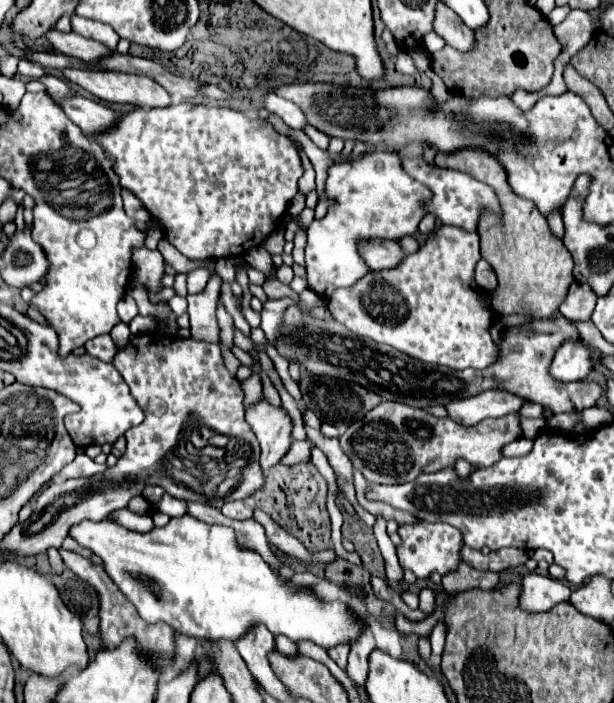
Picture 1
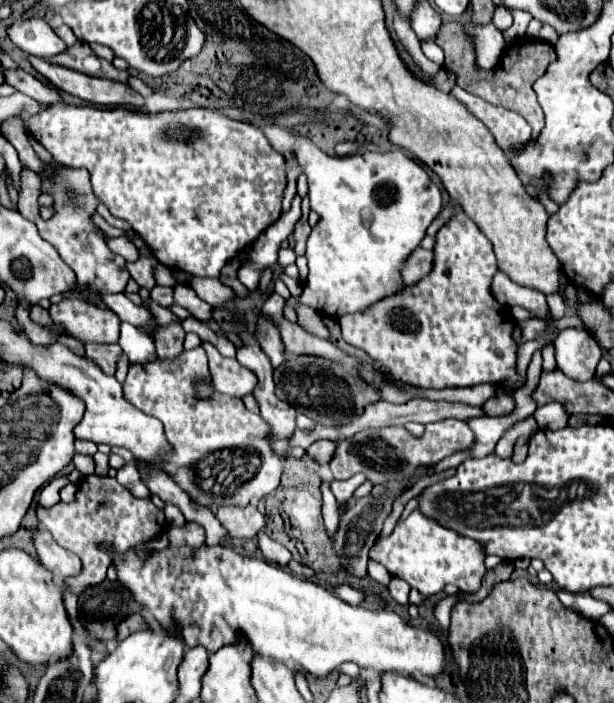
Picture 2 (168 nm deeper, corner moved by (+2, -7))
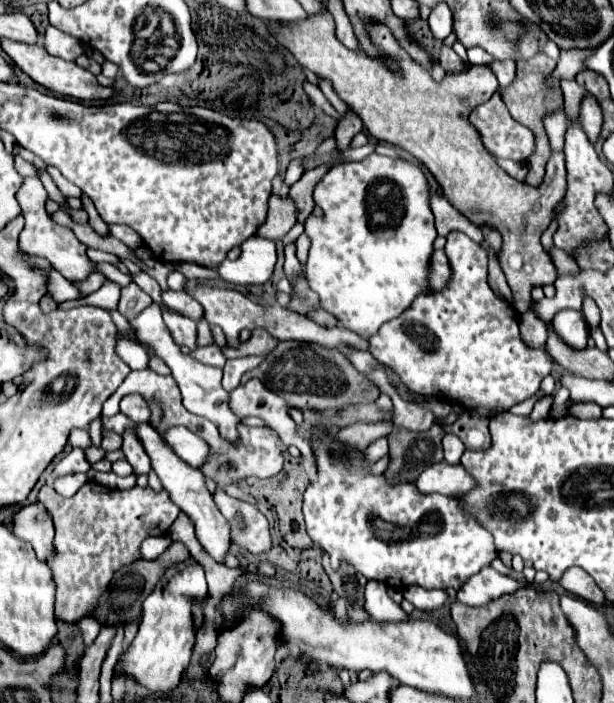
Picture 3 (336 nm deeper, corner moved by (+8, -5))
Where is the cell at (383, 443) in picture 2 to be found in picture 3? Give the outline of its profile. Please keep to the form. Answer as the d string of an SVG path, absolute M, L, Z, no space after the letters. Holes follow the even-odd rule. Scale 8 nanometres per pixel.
M386 387L382 391L386 391L394 401L394 425L404 425L412 431L428 431L434 425L434 415L430 411L404 401L392 387Z

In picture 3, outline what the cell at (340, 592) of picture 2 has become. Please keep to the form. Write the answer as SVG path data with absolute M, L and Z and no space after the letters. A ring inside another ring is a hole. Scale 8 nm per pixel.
M368 581L368 585L366 585L364 611L374 621L402 621L402 619L398 619L398 611L402 611L400 605L396 605L386 595L386 585L378 583L378 581Z

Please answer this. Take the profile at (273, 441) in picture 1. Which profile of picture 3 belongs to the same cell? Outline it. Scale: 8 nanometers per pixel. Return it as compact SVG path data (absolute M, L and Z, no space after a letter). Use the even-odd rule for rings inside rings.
M188 283L186 291L204 307L206 321L218 325L224 331L224 335L226 335L226 347L230 347L230 349L240 347L240 331L242 329L253 330L257 327L265 328L279 341L316 341L316 343L326 345L330 349L338 347L338 343L346 343L346 345L352 345L356 349L366 349L366 343L356 333L352 333L352 331L348 331L344 327L326 329L326 327L310 321L308 317L298 317L298 313L292 313L290 309L282 309L278 303L274 307L260 307L258 303L250 301L240 291L218 289L218 287L210 287L210 285L202 285L202 283Z

